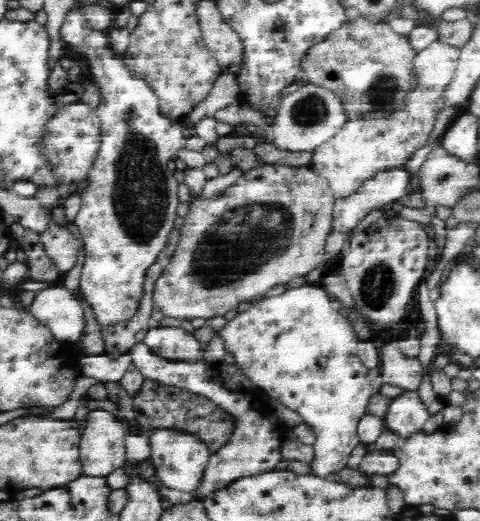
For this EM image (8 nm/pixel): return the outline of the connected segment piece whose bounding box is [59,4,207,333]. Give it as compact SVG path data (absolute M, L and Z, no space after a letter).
M74 4L72 5L72 8L68 9L59 31L61 40L65 44L65 51L76 58L77 62L87 74L88 81L96 84L101 92L102 104L95 108L100 123L100 148L98 148L98 152L96 152L96 158L94 158L94 162L92 162L92 168L90 168L90 172L88 172L84 184L79 189L82 202L80 202L80 212L78 212L74 223L78 228L78 232L80 232L80 238L84 240L84 265L82 266L79 290L82 297L85 299L85 302L87 302L87 305L92 308L92 314L94 314L94 318L96 318L97 328L99 328L99 332L102 333L104 332L104 328L118 326L118 324L128 324L128 322L136 316L136 312L138 312L138 308L140 308L140 302L143 300L143 285L147 278L147 271L152 264L156 262L156 258L158 258L160 251L165 247L170 231L174 228L174 221L177 219L176 210L178 210L178 203L181 201L178 195L179 183L176 181L176 178L174 178L173 172L168 170L168 162L175 160L180 150L184 149L192 150L193 152L201 152L207 145L206 142L197 135L190 138L184 136L182 133L182 122L172 120L160 112L159 98L156 96L154 90L147 85L145 80L134 76L133 72L130 72L126 66L124 66L122 58L113 55L113 52L109 48L106 32L93 30L88 24L86 17L84 17L82 5Z

